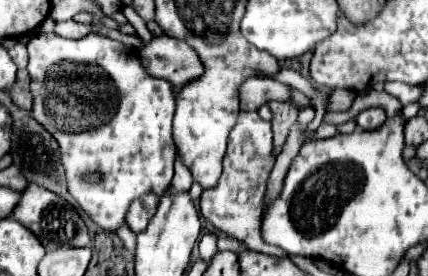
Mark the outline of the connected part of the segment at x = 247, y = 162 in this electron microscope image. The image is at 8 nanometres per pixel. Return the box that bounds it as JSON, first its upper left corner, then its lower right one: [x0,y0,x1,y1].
[200,112,288,258]

